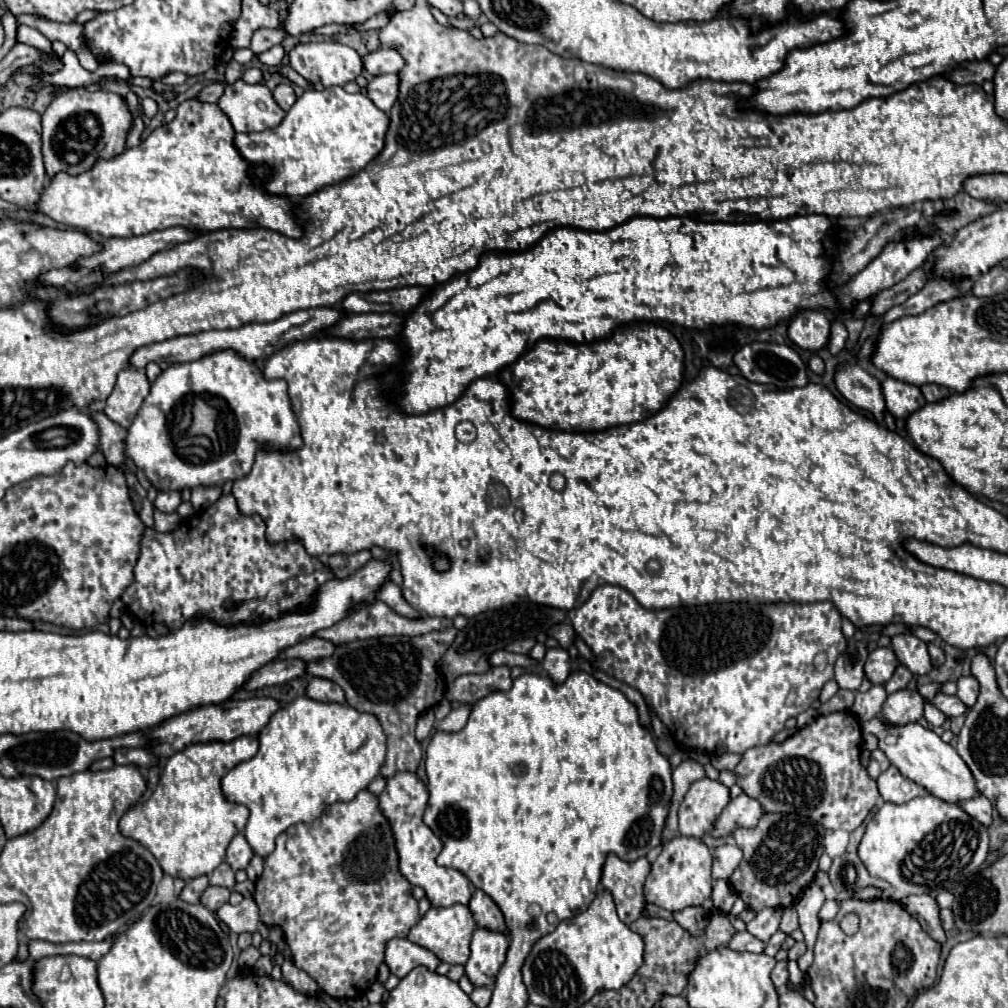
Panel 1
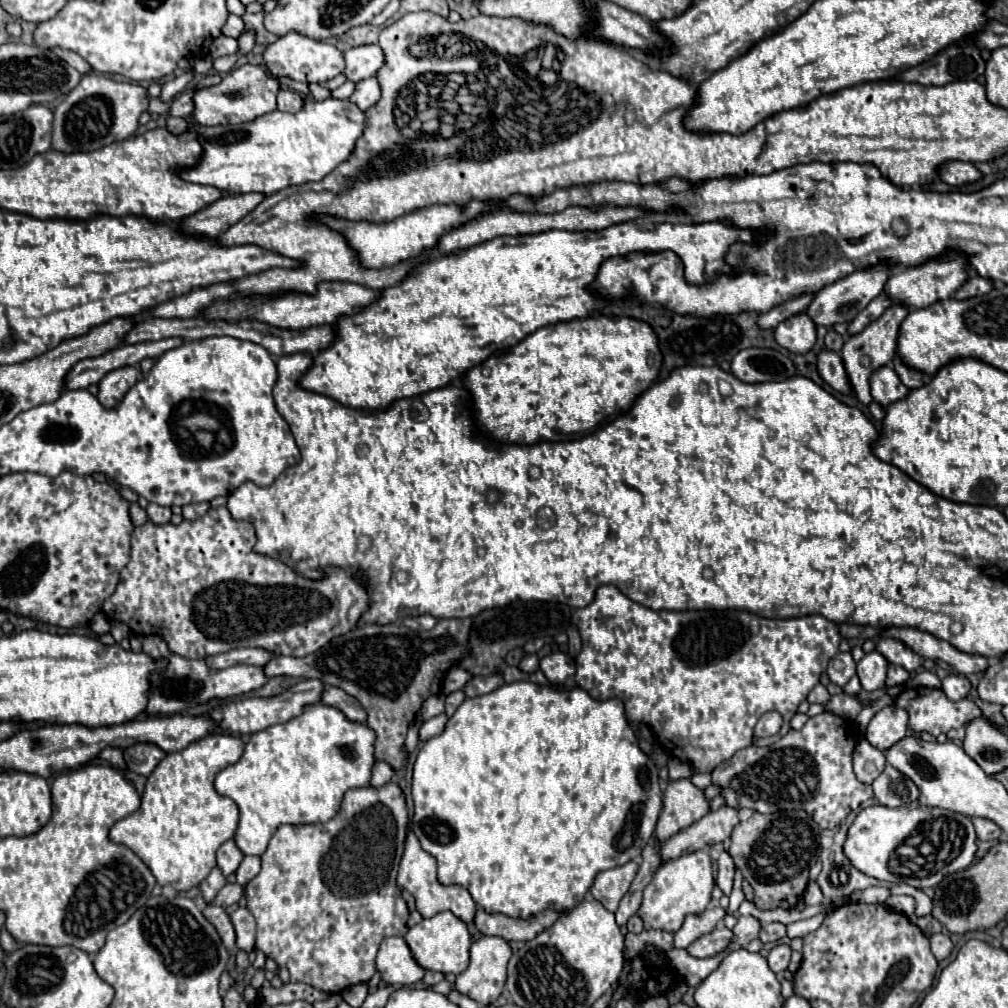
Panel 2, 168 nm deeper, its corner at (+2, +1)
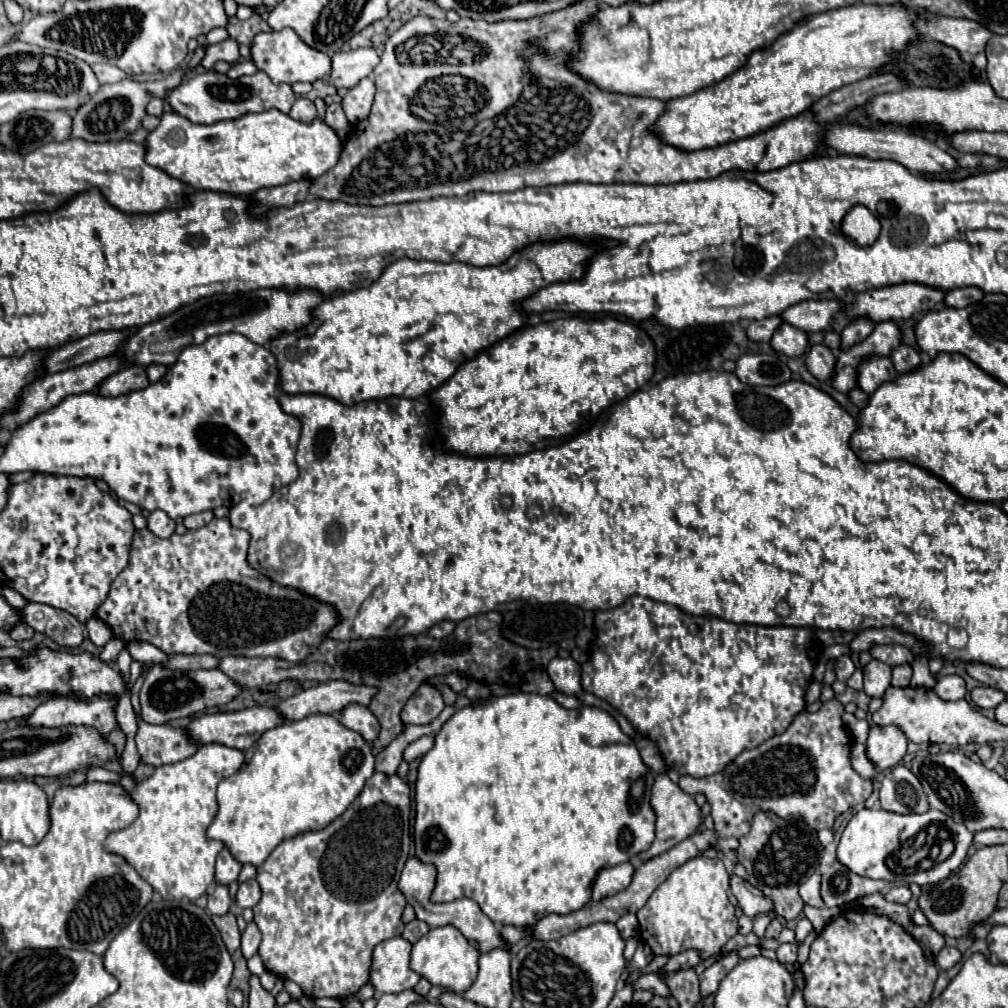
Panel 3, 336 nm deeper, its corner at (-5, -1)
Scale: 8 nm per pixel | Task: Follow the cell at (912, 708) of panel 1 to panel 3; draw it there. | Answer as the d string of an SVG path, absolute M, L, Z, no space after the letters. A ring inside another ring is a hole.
M874 726L866 740L868 758L880 772L896 766L904 758L906 746L908 740L898 726Z

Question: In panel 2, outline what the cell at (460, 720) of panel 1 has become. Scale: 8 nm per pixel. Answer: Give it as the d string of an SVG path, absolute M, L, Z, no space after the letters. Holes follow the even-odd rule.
M439 714L439 716L431 718L431 720L427 720L427 722L421 726L421 730L419 730L419 738L421 738L421 740L429 740L429 738L441 734L441 732L445 730L447 720L449 720L447 714Z

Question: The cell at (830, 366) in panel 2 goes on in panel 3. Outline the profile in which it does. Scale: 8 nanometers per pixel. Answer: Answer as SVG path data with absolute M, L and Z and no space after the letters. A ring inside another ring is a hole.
M824 344L810 346L806 354L806 368L812 376L816 376L818 380L830 380L834 364L836 364L836 356L828 346Z

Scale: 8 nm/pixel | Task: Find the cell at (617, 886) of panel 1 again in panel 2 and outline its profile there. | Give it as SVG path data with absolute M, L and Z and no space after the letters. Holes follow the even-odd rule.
M627 862L623 866L599 872L591 886L591 896L599 900L609 912L617 912L621 898L627 894L633 878L637 876L637 870L637 862Z

